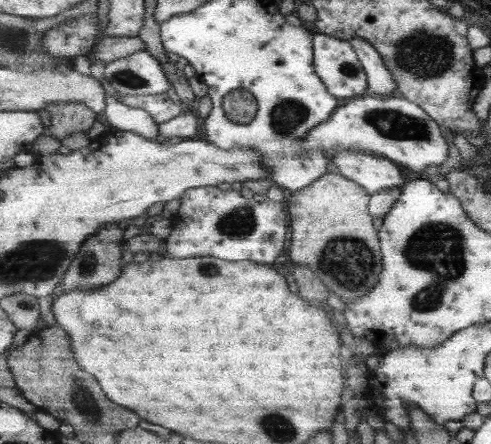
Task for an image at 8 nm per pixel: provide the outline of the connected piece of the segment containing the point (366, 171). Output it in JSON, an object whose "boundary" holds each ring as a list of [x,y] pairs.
{"boundary":[[[357,149],[343,153],[339,151],[333,162],[341,174],[363,184],[371,195],[391,190],[393,187],[403,188],[407,184],[405,171],[397,163],[373,153]]]}

